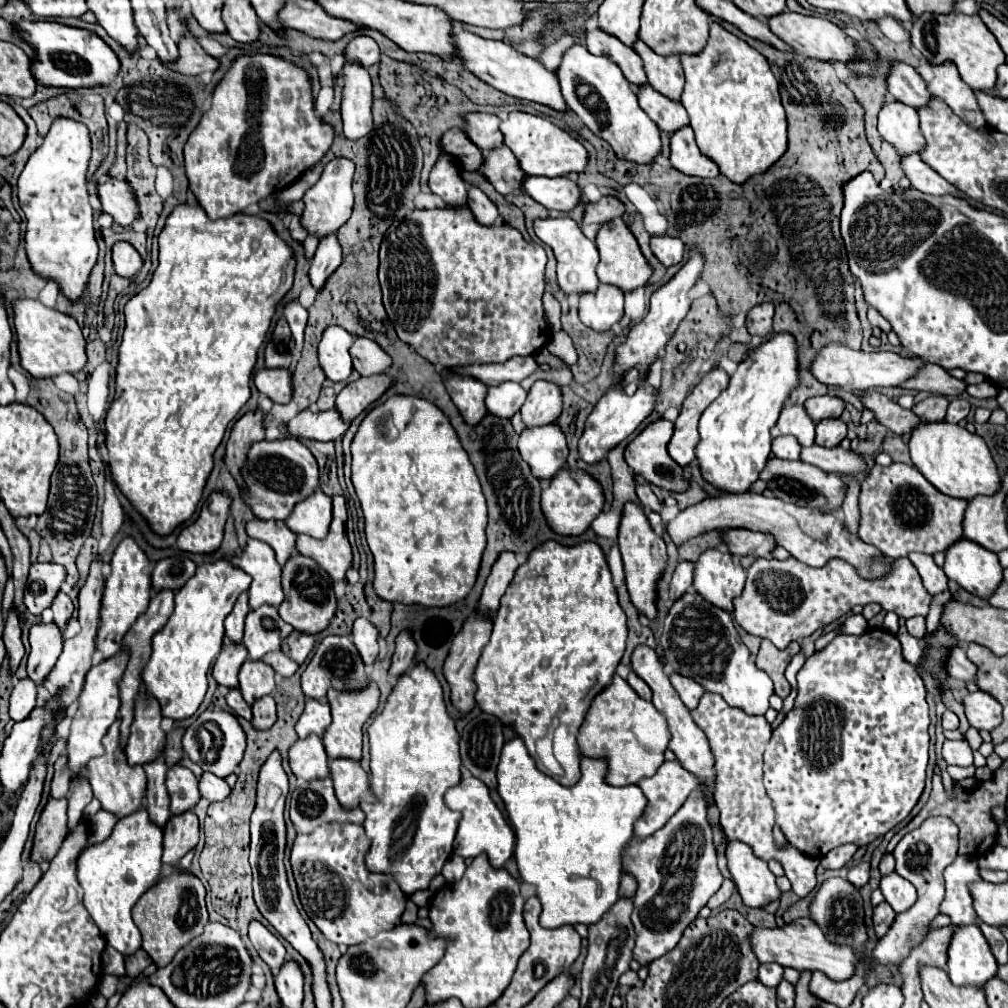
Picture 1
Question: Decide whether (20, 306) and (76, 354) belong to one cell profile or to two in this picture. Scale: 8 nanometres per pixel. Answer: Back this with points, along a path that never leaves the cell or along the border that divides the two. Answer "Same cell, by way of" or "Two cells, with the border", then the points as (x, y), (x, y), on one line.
Same cell, by way of (33, 316), (60, 346)

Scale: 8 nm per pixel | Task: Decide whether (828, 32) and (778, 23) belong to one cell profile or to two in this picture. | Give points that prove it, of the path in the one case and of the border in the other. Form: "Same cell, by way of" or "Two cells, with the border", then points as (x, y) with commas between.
Same cell, by way of (801, 32)

